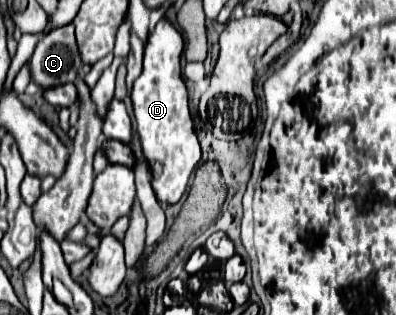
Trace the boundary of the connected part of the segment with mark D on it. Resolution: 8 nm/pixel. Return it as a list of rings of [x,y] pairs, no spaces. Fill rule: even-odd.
[[[163,16],[157,26],[149,32],[145,44],[145,58],[143,58],[143,72],[133,82],[130,98],[133,100],[133,116],[137,134],[143,146],[143,154],[149,164],[151,184],[161,202],[177,202],[189,182],[191,172],[195,170],[201,148],[199,140],[193,130],[193,120],[189,112],[189,96],[187,86],[183,80],[181,70],[181,56],[183,56],[185,40],[181,32]]]

